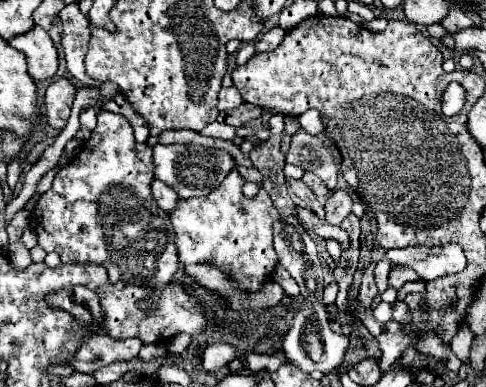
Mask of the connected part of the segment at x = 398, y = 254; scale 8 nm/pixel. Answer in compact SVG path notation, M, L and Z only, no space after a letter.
M446 243L436 247L390 249L386 251L386 257L394 265L406 265L414 269L424 281L432 281L444 275L454 275L466 267L466 257L458 243Z

